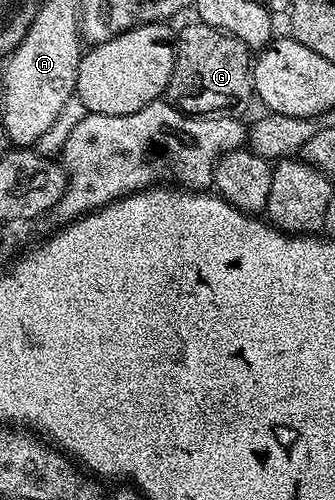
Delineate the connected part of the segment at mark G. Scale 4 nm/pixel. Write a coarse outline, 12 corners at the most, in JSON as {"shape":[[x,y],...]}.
{"shape":[[197,21],[178,29],[168,104],[244,115],[254,57]]}

